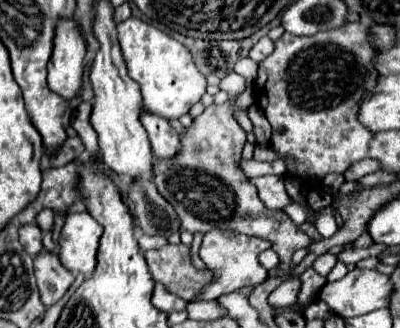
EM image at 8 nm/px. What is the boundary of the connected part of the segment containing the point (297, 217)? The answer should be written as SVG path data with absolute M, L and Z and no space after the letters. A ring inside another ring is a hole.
M291 200L291 202L283 208L283 212L285 212L297 226L301 226L301 224L305 224L305 222L309 220L309 210L305 210L305 204L301 206L297 200Z

